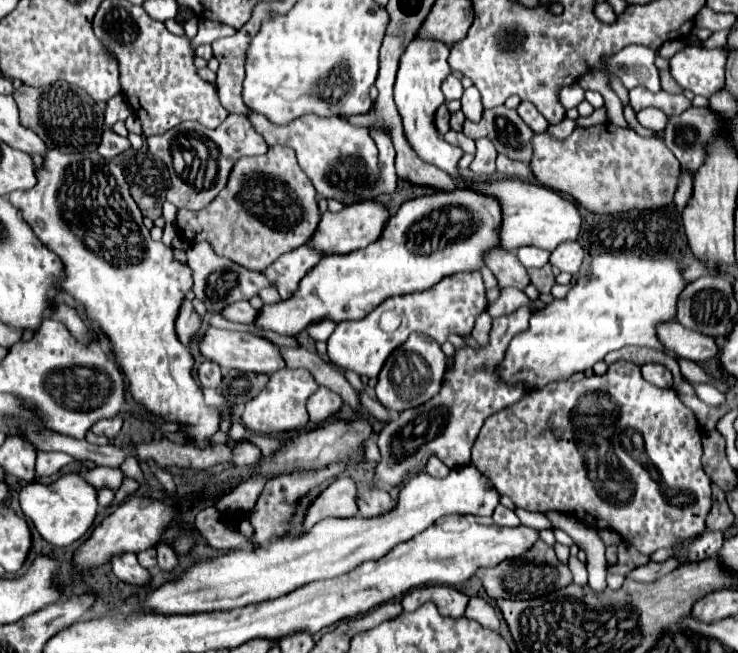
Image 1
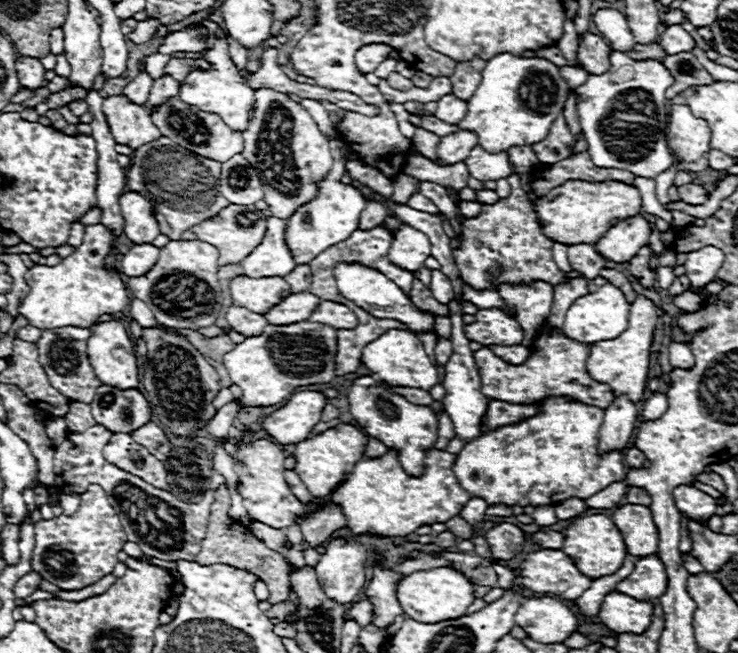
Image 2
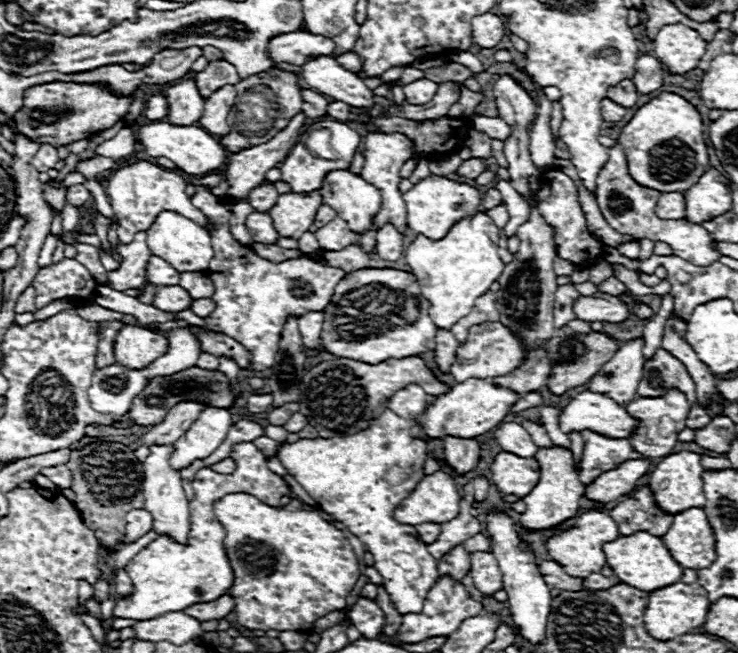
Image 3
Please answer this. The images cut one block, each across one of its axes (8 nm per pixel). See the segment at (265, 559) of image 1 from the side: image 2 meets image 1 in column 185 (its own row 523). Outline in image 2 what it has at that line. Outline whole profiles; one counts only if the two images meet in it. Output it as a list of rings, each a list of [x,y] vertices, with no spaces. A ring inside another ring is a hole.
[[[604,514],[576,518],[568,526],[564,536],[566,536],[566,540],[564,540],[562,550],[566,550],[566,554],[570,554],[570,558],[574,558],[574,562],[578,562],[578,570],[582,570],[582,574],[590,574],[590,578],[614,574],[618,570],[618,566],[622,566],[628,556],[622,534],[618,532],[612,518],[608,518]]]

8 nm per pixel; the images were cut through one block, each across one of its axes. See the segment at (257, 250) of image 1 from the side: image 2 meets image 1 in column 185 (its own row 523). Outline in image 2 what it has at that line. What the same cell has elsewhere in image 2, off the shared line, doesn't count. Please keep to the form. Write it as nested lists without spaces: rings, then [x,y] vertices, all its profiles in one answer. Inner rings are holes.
[[[222,484],[216,490],[216,500],[212,504],[212,514],[210,514],[210,528],[206,538],[202,540],[202,550],[196,556],[198,564],[214,564],[214,562],[222,562],[246,572],[252,572],[254,576],[258,576],[262,582],[266,582],[270,586],[270,596],[268,602],[282,602],[288,596],[288,588],[290,586],[290,574],[288,574],[288,562],[274,550],[266,548],[258,538],[252,536],[252,532],[242,526],[240,522],[232,520],[228,516],[228,508],[230,508],[230,492],[228,488]]]

